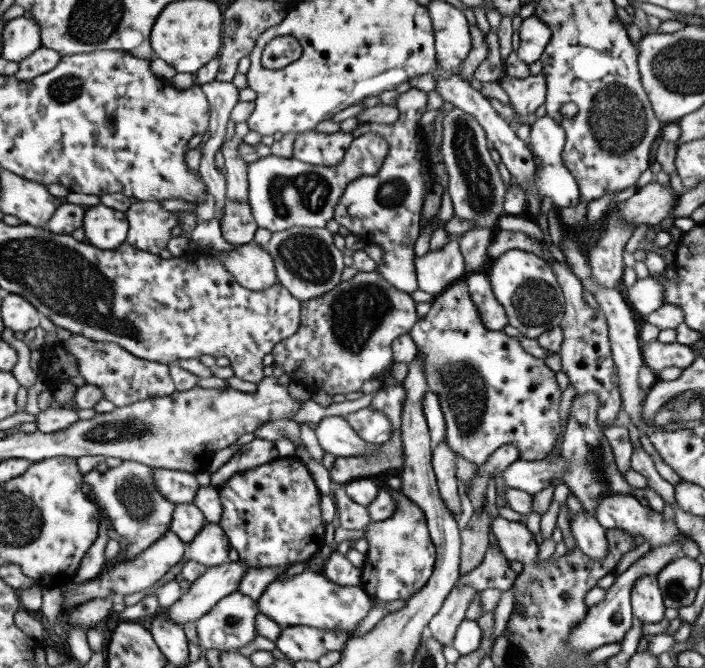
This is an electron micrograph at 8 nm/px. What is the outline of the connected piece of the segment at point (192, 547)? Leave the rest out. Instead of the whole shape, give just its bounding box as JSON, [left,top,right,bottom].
[182,522,229,567]

